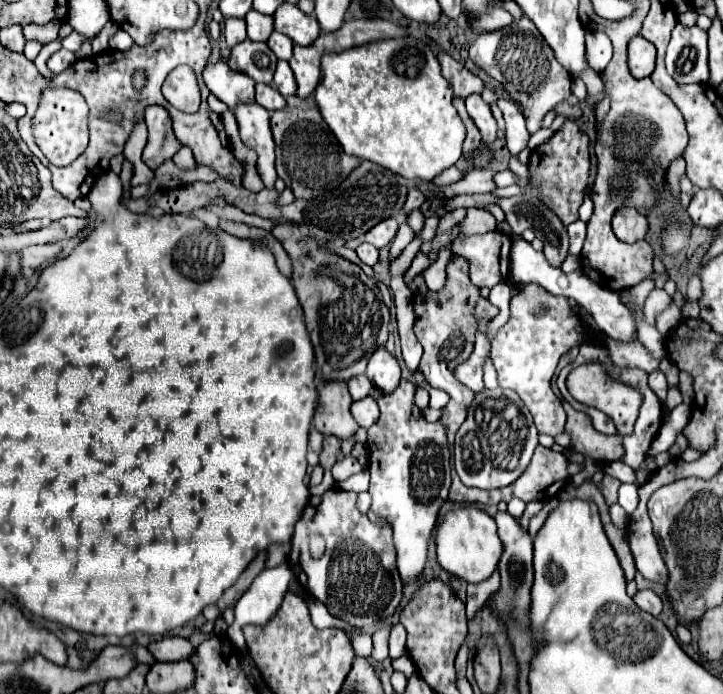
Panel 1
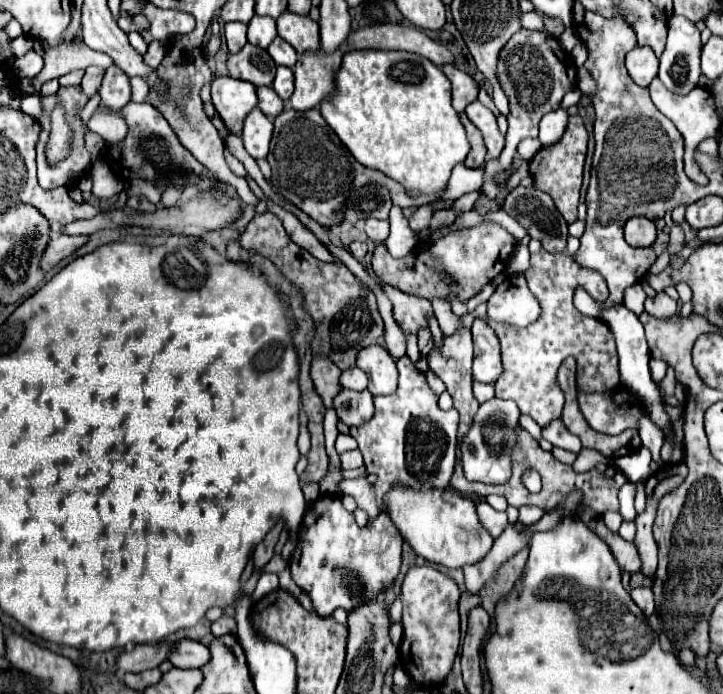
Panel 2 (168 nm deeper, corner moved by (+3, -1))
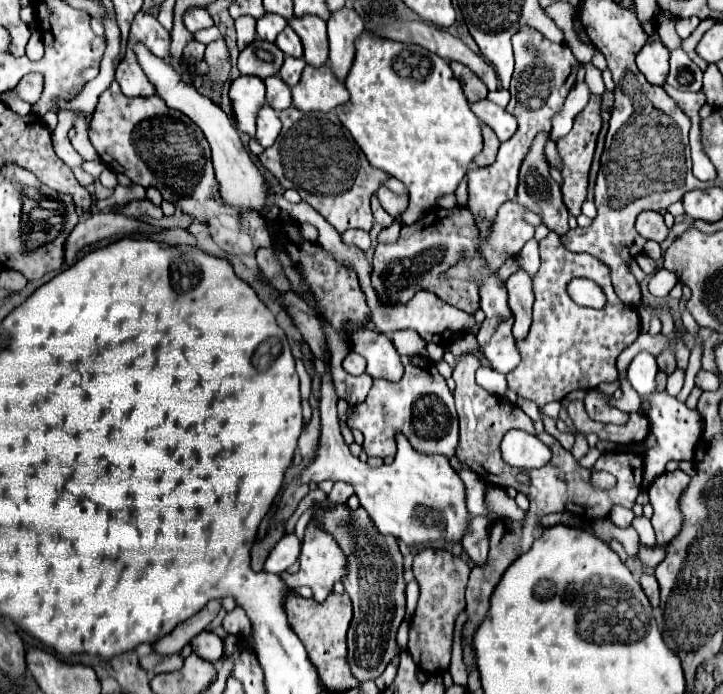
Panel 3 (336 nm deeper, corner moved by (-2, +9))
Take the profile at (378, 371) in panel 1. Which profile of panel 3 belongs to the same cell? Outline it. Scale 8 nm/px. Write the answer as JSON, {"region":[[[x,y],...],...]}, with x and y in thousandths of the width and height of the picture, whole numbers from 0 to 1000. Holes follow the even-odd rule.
{"region":[[[494,476],[485,484],[485,504],[508,519],[508,539],[516,545],[533,545],[552,550],[557,542],[557,524],[544,493],[519,476]]]}

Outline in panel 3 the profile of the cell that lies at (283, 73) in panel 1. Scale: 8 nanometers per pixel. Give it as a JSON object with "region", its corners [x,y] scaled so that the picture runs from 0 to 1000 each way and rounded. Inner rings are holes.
{"region":[[[394,84],[389,101],[386,101],[386,110],[394,115],[397,124],[408,124],[414,118],[414,110],[416,110],[416,101],[422,98],[422,86],[419,84]]]}

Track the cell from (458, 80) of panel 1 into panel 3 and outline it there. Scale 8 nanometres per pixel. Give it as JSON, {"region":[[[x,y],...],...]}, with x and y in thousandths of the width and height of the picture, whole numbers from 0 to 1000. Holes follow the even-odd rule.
{"region":[[[624,89],[624,101],[627,101],[629,112],[638,118],[640,135],[649,147],[657,147],[657,144],[665,144],[665,141],[674,138],[674,124],[643,92]]]}

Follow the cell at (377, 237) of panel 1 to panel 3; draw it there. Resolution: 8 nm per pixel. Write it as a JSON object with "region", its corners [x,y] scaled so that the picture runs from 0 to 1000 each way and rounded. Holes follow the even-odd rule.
{"region":[[[519,282],[513,285],[513,303],[516,303],[516,314],[519,314],[519,320],[527,323],[530,329],[535,329],[535,326],[544,323],[544,314],[541,314],[530,300],[524,300],[524,291],[519,288]]]}

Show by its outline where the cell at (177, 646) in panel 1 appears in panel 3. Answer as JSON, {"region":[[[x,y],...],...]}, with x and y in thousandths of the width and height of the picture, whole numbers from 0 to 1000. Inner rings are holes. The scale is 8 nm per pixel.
{"region":[[[278,911],[264,922],[264,937],[286,954],[300,954],[308,945],[308,922],[292,911]]]}

